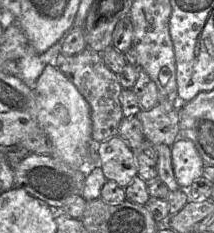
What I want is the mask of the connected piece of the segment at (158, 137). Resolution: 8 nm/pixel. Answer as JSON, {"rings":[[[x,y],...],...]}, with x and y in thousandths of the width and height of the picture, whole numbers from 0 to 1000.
{"rings":[[[738,442],[696,472],[659,472],[640,494],[664,528],[682,601],[720,622],[804,627],[841,588],[836,464],[804,442]]]}

